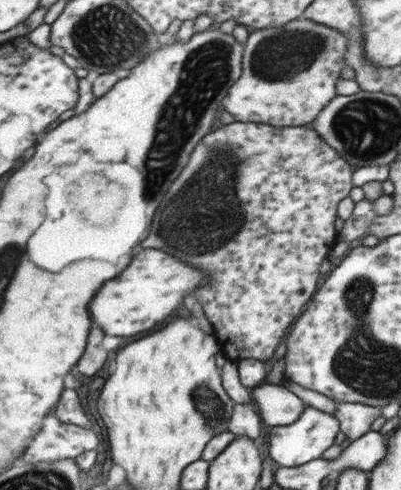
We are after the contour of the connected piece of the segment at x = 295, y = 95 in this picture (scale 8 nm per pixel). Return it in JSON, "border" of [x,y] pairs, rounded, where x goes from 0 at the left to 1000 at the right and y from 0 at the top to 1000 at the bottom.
{"border":[[[746,35],[696,55],[633,61],[618,76],[606,88],[606,153],[556,202],[561,227],[586,243],[606,251],[666,251],[681,259],[726,259],[731,251],[731,259],[746,259],[776,251],[840,196],[840,165],[850,157],[850,141],[863,133],[863,98],[873,86],[863,71],[828,55]]]}

